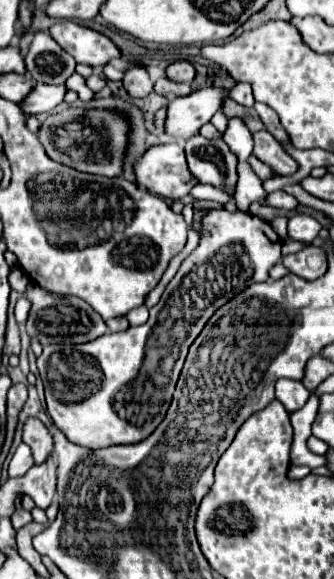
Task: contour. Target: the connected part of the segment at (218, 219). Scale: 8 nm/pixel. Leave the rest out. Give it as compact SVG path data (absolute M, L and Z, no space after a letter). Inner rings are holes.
M210 210L210 214L204 218L204 224L206 224L206 234L200 238L198 248L182 262L176 276L168 282L160 302L150 308L150 318L146 324L128 326L128 330L116 332L116 334L108 332L86 344L44 346L44 352L38 358L38 372L44 382L48 414L58 426L58 430L62 430L62 434L70 442L96 450L110 444L140 442L148 434L152 434L152 430L162 422L170 406L178 374L186 360L188 348L196 340L196 334L202 332L202 328L212 318L212 314L220 306L224 306L230 298L240 294L250 284L266 282L270 278L268 272L280 258L282 240L268 222L252 214ZM170 318L172 320L182 318L182 320L176 320L176 324L170 324L172 328L168 330L160 330L162 320L170 320Z

